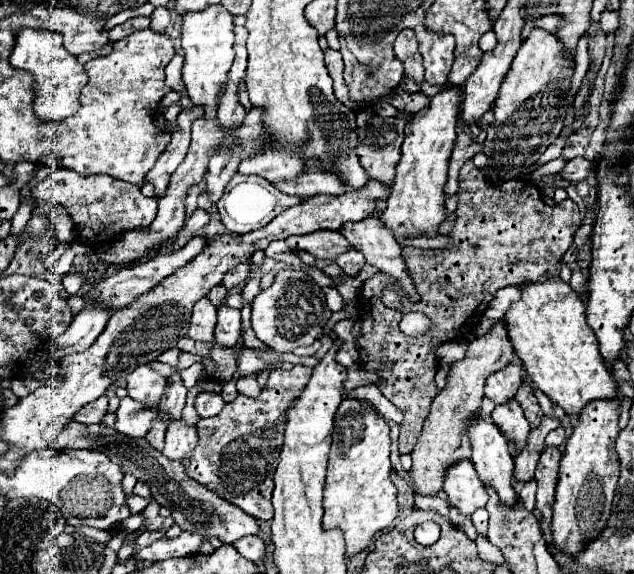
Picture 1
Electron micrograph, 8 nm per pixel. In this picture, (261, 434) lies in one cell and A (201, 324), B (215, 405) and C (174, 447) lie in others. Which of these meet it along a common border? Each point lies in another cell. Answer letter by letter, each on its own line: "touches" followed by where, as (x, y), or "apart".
A: apart
B: touches (214, 415)
C: touches (195, 446)

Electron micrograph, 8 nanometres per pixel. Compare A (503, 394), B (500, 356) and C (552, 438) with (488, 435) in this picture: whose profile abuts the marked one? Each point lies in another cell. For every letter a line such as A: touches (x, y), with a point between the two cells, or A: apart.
A: apart
B: touches (469, 436)
C: apart

